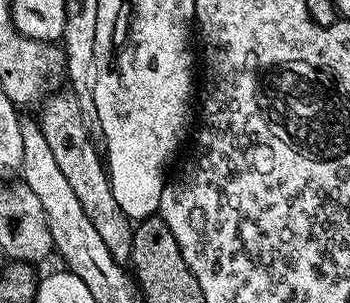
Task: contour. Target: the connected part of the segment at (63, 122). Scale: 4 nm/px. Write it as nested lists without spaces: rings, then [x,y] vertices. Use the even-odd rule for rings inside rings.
[[[60,89],[48,95],[39,104],[38,110],[40,132],[46,137],[46,145],[50,145],[50,153],[54,153],[54,161],[58,161],[58,169],[62,169],[66,181],[70,181],[74,197],[78,197],[82,209],[86,209],[86,217],[90,217],[94,229],[98,229],[98,237],[102,237],[106,249],[110,249],[110,257],[122,265],[127,264],[132,258],[134,223],[126,217],[126,213],[122,213],[122,209],[118,209],[118,201],[114,201],[105,160],[82,121],[78,101],[70,90]]]

